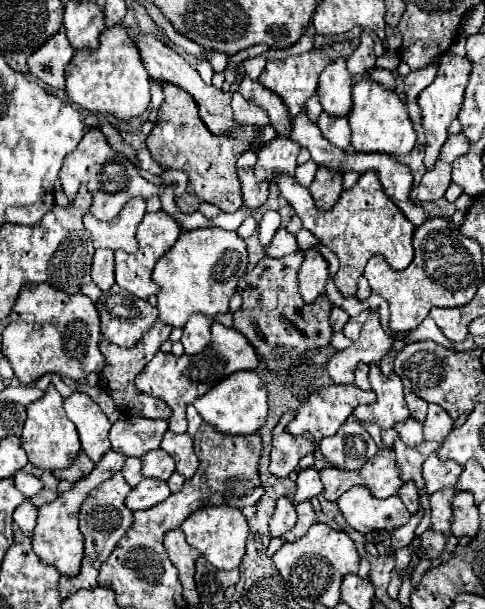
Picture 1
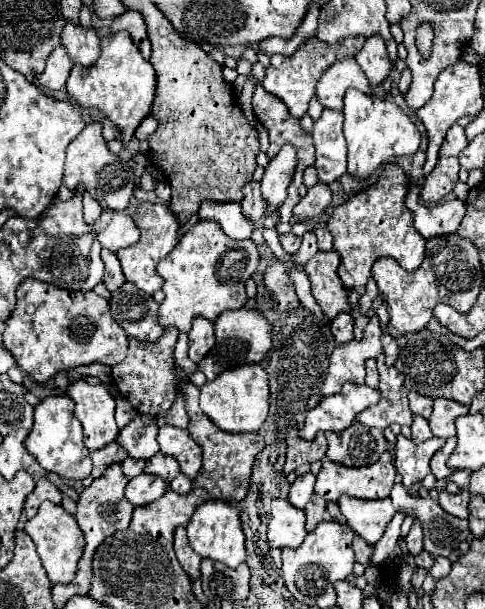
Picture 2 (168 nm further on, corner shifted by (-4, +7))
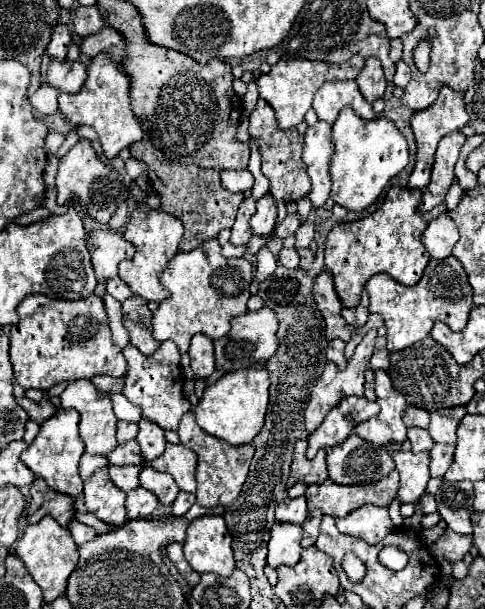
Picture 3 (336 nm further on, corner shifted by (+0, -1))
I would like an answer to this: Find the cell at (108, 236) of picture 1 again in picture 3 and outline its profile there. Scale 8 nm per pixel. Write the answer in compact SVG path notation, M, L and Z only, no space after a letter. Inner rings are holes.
M96 229L88 239L92 247L92 265L98 279L110 279L118 275L118 263L132 259L136 247L124 239L122 233L110 229Z

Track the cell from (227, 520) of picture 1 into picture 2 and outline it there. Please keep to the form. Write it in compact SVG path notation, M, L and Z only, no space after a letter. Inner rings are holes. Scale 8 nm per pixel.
M206 501L206 503L202 503L194 511L186 531L188 531L190 547L200 557L208 557L212 561L220 561L220 563L224 563L228 567L238 567L246 559L244 533L242 533L242 527L240 527L238 511L226 501ZM214 553L222 553L222 555L214 555Z

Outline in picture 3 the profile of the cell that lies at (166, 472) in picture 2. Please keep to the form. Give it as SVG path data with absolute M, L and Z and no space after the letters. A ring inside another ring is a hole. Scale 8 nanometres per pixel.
M144 465L142 467L140 485L144 485L144 489L156 493L156 497L158 497L158 501L162 505L172 505L174 499L176 499L176 495L178 495L178 485L172 479L172 475L158 473L150 465Z

